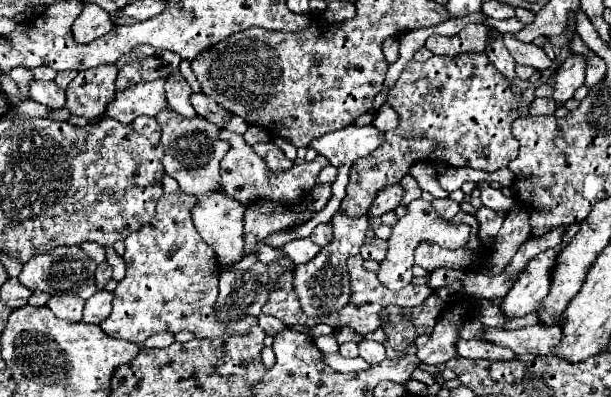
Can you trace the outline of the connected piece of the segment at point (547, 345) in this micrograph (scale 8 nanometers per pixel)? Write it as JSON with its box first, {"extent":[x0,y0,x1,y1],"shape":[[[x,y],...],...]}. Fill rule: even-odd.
{"extent":[485,325,561,355],"shape":[[[535,325],[519,331],[503,331],[503,329],[489,329],[485,341],[497,343],[501,347],[509,347],[517,355],[551,355],[553,349],[561,341],[561,327],[559,325]]]}

